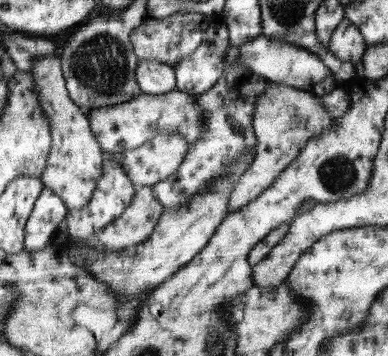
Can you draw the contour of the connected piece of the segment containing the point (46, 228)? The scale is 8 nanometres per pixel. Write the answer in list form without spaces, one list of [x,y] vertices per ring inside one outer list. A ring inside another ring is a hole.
[[[45,187],[25,226],[24,250],[39,252],[47,244],[54,244],[52,241],[55,234],[59,234],[59,224],[66,220],[67,215],[67,205],[63,199]]]

